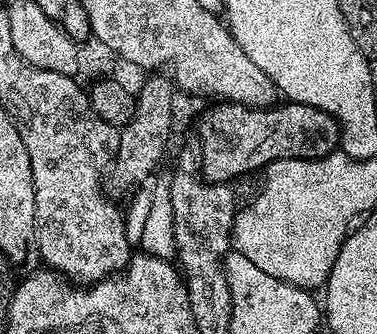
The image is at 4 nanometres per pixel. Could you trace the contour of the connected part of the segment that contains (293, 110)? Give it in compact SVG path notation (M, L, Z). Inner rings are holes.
M214 103L214 106L198 121L198 141L200 146L200 172L207 181L234 183L245 173L265 170L266 166L280 159L304 159L315 161L335 152L340 145L338 120L328 111L320 111L309 103L281 103L269 109L250 109L247 105Z

